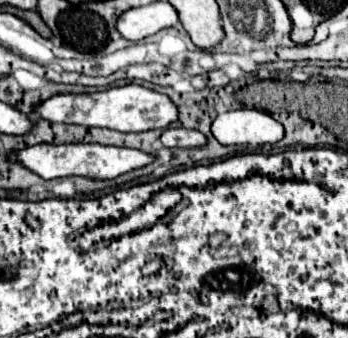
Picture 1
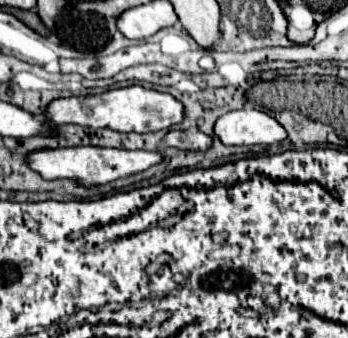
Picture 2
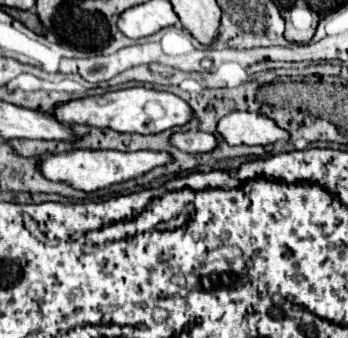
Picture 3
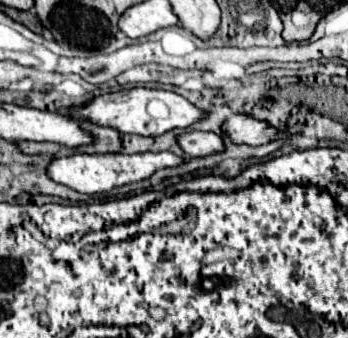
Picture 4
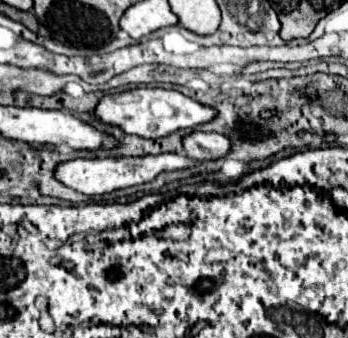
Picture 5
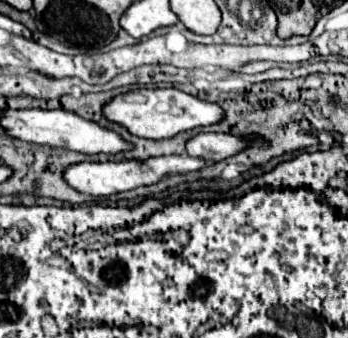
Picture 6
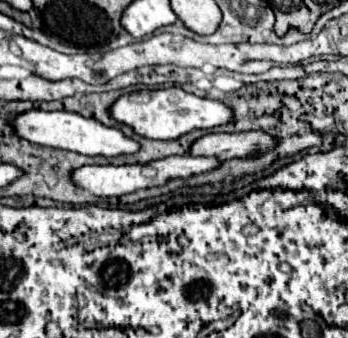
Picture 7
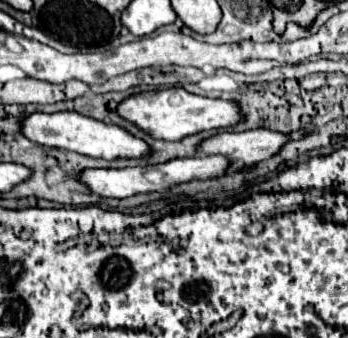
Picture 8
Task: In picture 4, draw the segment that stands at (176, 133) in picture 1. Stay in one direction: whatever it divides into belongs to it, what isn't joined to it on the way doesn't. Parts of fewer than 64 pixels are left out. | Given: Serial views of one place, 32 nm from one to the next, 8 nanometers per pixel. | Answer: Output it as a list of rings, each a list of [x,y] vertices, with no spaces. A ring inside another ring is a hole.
[[[190,130],[190,132],[180,134],[176,140],[178,140],[178,146],[188,156],[206,156],[206,154],[214,154],[222,150],[222,136],[214,132]]]

